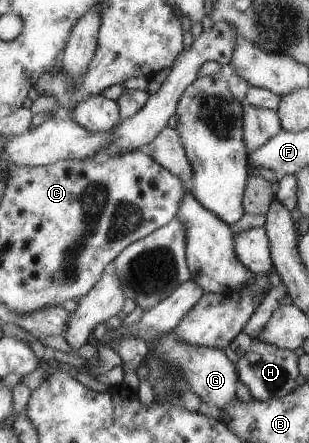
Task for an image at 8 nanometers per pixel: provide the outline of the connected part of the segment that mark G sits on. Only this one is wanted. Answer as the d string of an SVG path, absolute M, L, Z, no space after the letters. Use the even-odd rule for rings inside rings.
M172 329L170 333L166 333L162 337L156 337L154 341L150 341L148 347L152 353L156 353L160 359L164 359L164 363L176 363L176 367L180 367L180 371L184 371L188 383L192 385L196 395L203 402L224 410L238 397L238 381L241 379L239 378L237 363L232 363L224 350L186 343L184 339L180 339L176 335L176 329Z

